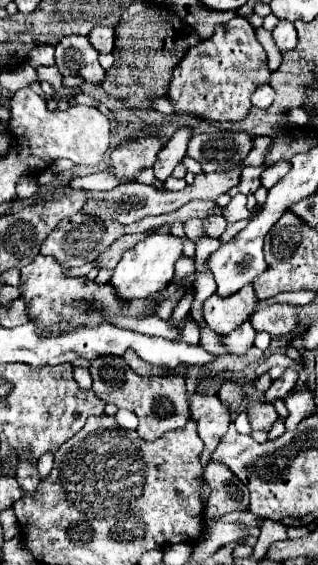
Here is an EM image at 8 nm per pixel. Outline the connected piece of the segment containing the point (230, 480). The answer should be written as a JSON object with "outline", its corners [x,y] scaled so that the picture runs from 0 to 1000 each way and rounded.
{"outline":[[[654,819],[642,830],[642,848],[660,862],[660,876],[648,887],[648,915],[679,922],[686,915],[730,904],[780,901],[780,865],[736,844],[736,837],[698,819]]]}

